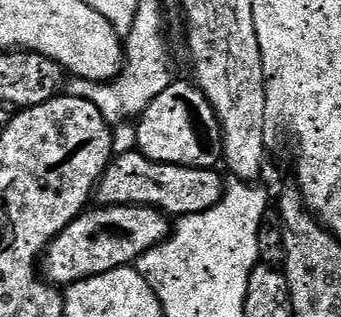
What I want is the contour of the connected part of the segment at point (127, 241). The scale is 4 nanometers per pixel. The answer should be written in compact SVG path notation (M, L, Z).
M104 206L87 209L64 232L50 241L44 255L45 281L65 288L85 278L112 272L138 261L142 254L156 248L171 235L172 222L151 206Z

